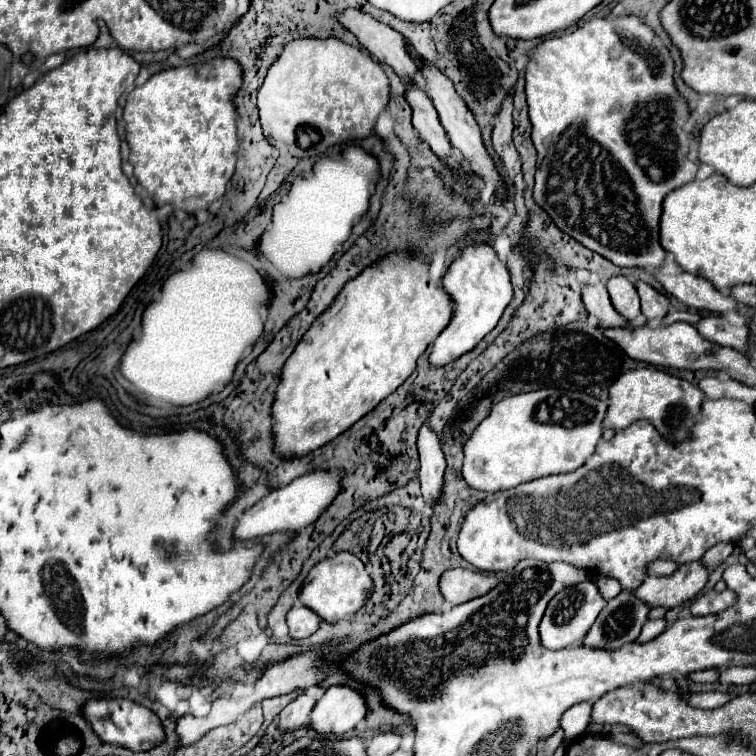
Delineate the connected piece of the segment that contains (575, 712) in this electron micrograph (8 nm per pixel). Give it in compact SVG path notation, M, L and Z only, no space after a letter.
M578 704L576 708L566 710L566 714L562 716L562 730L566 740L574 740L586 732L590 722L590 708L592 704Z

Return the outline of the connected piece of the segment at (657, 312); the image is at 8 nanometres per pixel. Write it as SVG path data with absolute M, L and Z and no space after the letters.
M636 282L640 300L642 300L642 314L652 320L652 318L664 318L670 308L670 300L666 294L654 290L646 282Z

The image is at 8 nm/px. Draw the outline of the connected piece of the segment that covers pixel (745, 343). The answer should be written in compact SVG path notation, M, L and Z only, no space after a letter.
M704 316L698 324L698 332L716 344L730 346L738 352L748 352L750 336L746 326L734 326L724 316Z

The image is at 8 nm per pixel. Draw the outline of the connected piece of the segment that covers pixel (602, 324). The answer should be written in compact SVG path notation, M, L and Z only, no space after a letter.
M604 282L588 284L582 290L582 300L584 300L590 316L598 322L600 330L606 330L606 328L636 328L636 324L628 322L624 316L620 316L616 312Z

